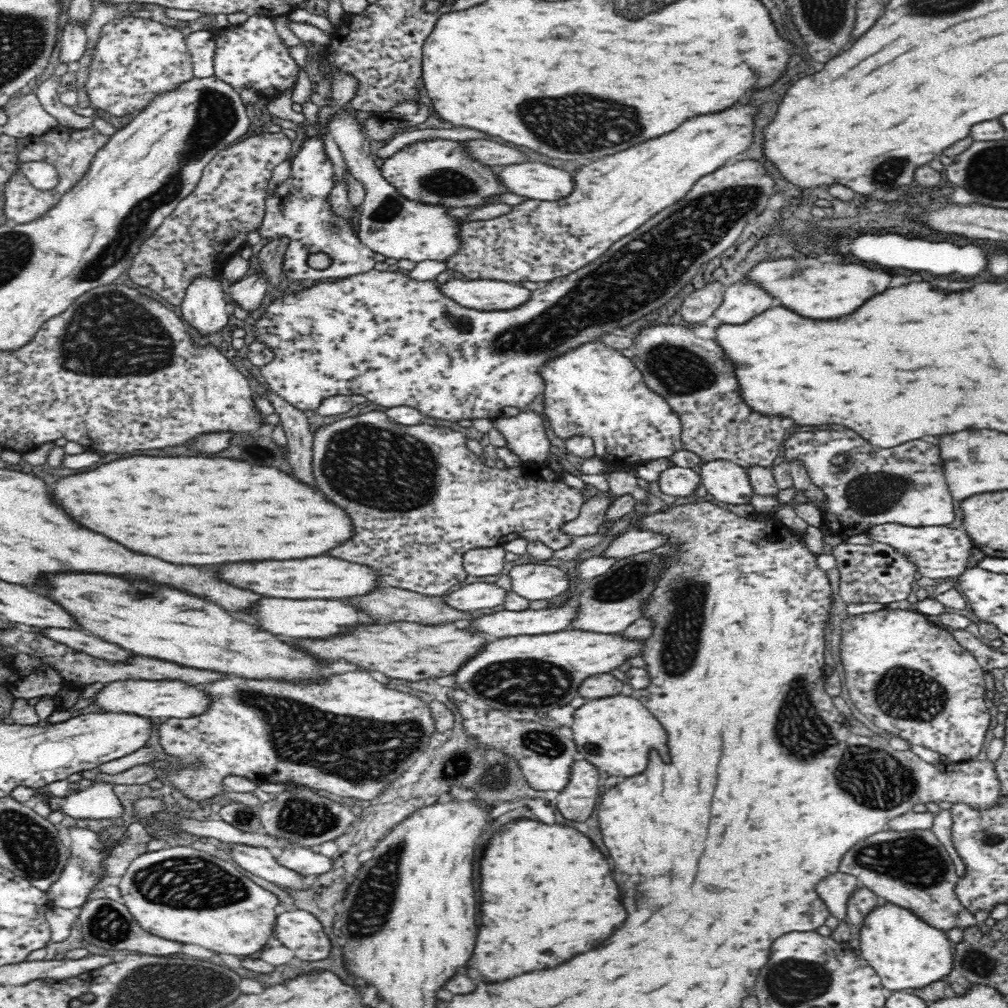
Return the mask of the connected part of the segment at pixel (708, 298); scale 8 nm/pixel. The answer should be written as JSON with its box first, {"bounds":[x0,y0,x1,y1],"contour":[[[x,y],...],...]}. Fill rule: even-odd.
{"bounds":[680,282,724,324],"contour":[[[712,282],[706,284],[704,288],[688,294],[682,302],[680,313],[686,322],[701,324],[708,320],[720,308],[724,300],[722,296],[722,284],[720,282]]]}

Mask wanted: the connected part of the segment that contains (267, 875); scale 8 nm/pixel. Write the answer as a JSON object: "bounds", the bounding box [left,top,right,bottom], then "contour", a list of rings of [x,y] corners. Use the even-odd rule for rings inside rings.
{"bounds":[229,842,309,889],"contour":[[[230,842],[229,854],[234,864],[268,882],[292,889],[309,888],[308,884],[304,884],[304,877],[300,873],[280,866],[274,856],[263,846],[248,846],[241,842]]]}

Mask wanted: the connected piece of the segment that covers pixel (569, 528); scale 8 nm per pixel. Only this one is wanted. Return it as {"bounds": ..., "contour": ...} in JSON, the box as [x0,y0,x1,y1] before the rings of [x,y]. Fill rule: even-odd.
{"bounds":[560,496,610,536],"contour":[[[594,496],[587,500],[581,506],[578,518],[564,522],[560,526],[560,531],[564,535],[586,536],[587,534],[594,534],[598,532],[598,526],[604,523],[604,510],[608,508],[610,500],[605,497]]]}

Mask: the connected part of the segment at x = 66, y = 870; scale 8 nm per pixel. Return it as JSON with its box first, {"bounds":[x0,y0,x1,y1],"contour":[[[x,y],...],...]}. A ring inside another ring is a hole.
{"bounds":[45,828,110,909],"contour":[[[86,828],[71,829],[69,834],[71,844],[68,847],[68,862],[60,872],[58,880],[54,880],[54,884],[45,893],[53,902],[53,906],[67,909],[81,907],[89,900],[92,890],[104,877],[103,862],[110,856],[110,848],[100,834]]]}

